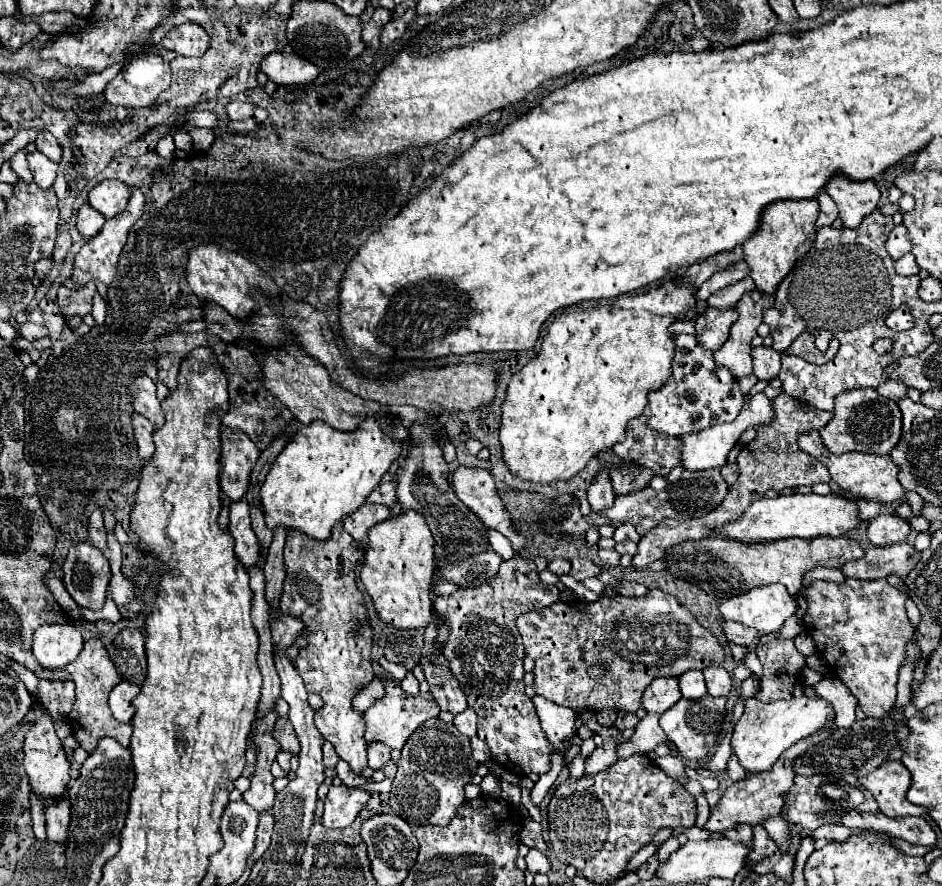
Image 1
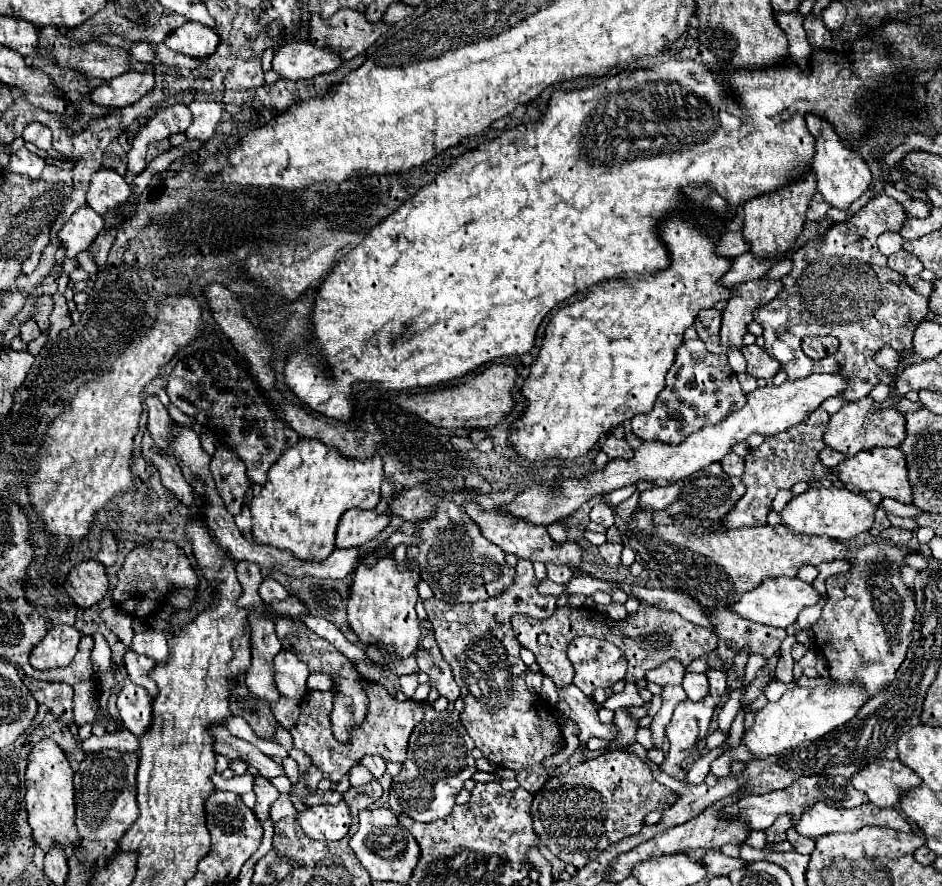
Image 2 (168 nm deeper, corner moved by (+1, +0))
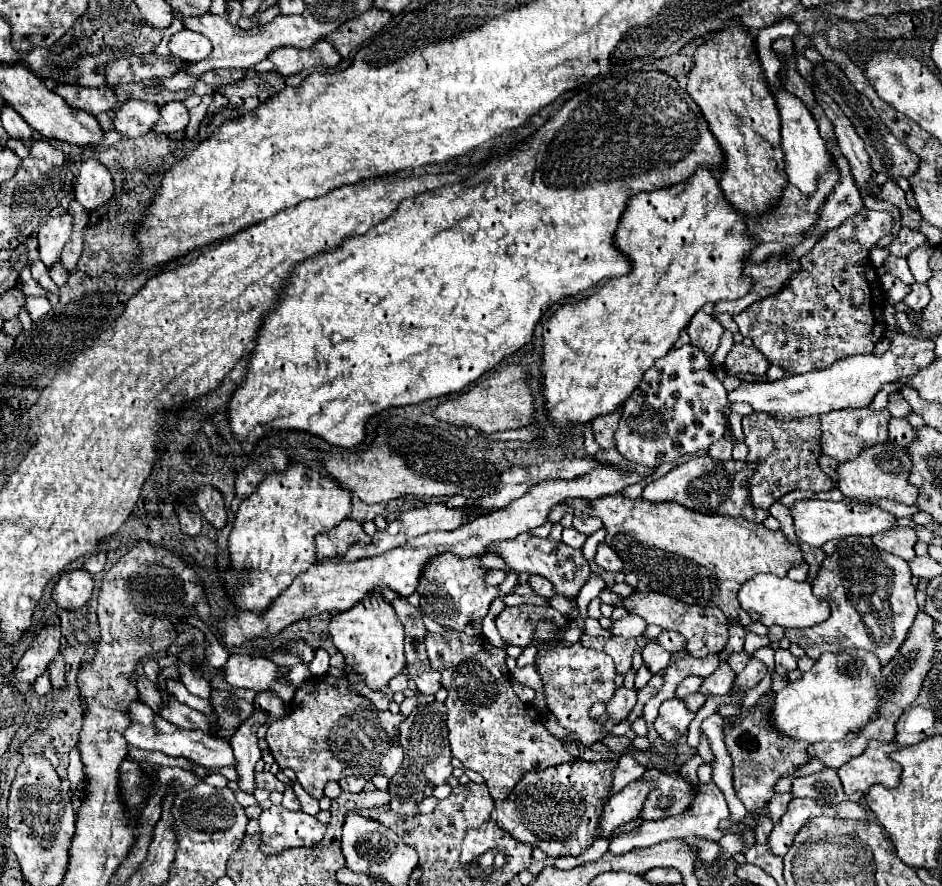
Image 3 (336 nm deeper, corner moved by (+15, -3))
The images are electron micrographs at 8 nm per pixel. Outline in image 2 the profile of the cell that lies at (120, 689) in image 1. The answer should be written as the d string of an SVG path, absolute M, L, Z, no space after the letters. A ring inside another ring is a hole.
M128 681L118 695L118 711L124 727L136 737L148 733L152 725L152 697L144 687Z

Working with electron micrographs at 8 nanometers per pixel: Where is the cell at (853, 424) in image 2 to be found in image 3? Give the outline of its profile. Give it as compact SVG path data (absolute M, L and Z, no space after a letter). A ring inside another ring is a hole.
M834 410L828 414L822 414L822 436L820 436L820 448L822 454L832 456L838 462L848 462L858 456L858 452L866 446L874 444L884 444L888 442L888 420L890 412L888 410Z

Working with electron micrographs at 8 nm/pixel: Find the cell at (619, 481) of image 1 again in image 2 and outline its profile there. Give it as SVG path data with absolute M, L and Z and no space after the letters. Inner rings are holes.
M622 425L614 427L608 431L606 435L606 441L602 443L602 451L610 457L610 459L616 459L616 457L622 457L622 459L630 459L630 455L634 455L632 447L628 445L628 441L624 439L626 431Z

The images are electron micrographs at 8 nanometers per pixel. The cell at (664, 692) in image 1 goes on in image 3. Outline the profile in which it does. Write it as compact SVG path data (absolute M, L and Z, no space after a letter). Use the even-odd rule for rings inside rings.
M656 642L646 644L644 650L642 650L644 666L646 666L652 674L660 674L664 668L668 668L670 658L672 658L672 656L670 656L666 650L662 650L662 646L658 646Z

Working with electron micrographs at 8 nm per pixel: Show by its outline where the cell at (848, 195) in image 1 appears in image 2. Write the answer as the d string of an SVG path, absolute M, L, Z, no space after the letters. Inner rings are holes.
M806 113L806 127L810 131L810 135L814 137L814 159L812 159L812 169L816 173L818 179L818 193L824 197L826 203L830 203L832 207L838 207L842 211L846 211L850 207L852 201L856 201L858 197L862 197L862 193L870 187L870 167L866 165L866 161L854 151L848 149L846 143L842 141L842 137L836 133L836 129L832 127L830 121L814 115L814 113Z

